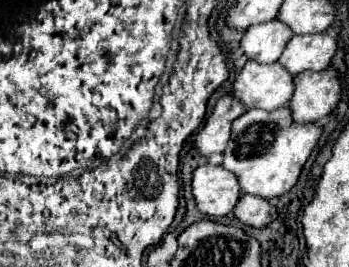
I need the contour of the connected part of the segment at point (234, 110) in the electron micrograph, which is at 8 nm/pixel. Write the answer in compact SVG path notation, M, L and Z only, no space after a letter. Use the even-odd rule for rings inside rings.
M224 95L214 111L206 117L202 129L196 133L194 147L198 155L210 157L212 153L222 153L230 139L230 123L244 113L244 107L230 95Z

